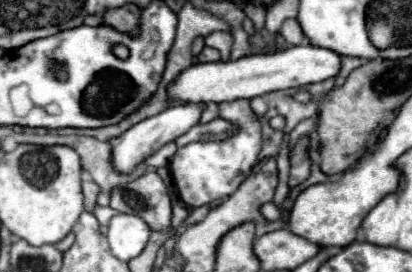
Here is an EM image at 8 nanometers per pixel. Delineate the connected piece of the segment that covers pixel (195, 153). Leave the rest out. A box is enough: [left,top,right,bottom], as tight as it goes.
[170,100,262,208]

